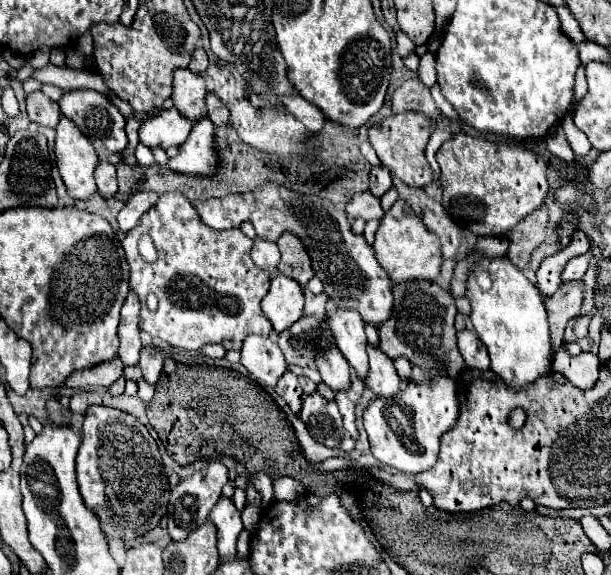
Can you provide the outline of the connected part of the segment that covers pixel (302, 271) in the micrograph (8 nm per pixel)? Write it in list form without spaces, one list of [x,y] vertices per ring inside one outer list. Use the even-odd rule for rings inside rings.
[[[285,232],[277,240],[277,246],[281,252],[277,270],[281,274],[297,280],[301,286],[307,286],[307,282],[313,278],[313,268],[311,268],[311,260],[309,260],[309,254],[307,254],[303,242],[295,234]]]

